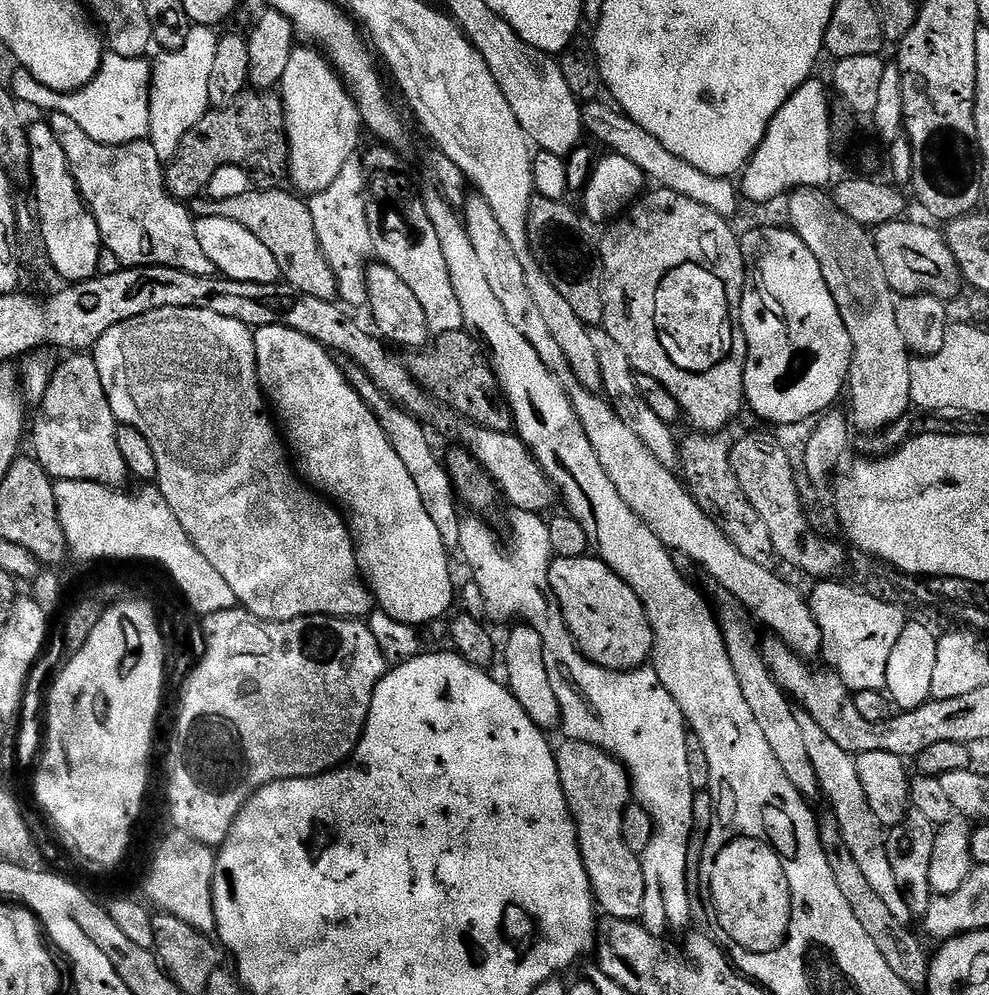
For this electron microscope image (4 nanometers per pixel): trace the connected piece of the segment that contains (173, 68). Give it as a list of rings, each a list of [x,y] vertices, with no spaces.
[[[196,26],[188,35],[188,41],[184,43],[183,48],[179,48],[177,52],[165,51],[164,57],[154,64],[154,79],[150,89],[150,99],[152,101],[152,130],[150,139],[154,150],[158,150],[160,159],[165,162],[171,162],[176,156],[180,144],[186,138],[186,134],[190,130],[194,130],[194,126],[198,126],[198,122],[205,114],[210,111],[208,104],[212,100],[212,92],[214,93],[214,66],[218,62],[218,48],[220,46],[220,36],[217,35],[211,27]]]

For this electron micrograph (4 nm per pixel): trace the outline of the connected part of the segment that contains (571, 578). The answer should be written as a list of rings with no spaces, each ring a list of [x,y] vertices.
[[[592,554],[578,558],[556,556],[553,561],[553,564],[547,565],[549,586],[552,595],[560,603],[560,612],[564,615],[569,632],[576,639],[577,647],[589,659],[616,672],[631,672],[633,668],[645,667],[653,659],[656,635],[648,611],[644,609],[643,602],[638,594],[634,594],[632,587],[610,565],[605,564],[603,559]]]

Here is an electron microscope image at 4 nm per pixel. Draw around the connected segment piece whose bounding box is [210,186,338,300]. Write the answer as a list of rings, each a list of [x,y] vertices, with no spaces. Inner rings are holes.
[[[272,186],[269,192],[240,192],[237,196],[228,196],[225,200],[216,200],[210,208],[211,215],[230,218],[246,226],[278,258],[280,271],[287,283],[293,284],[314,298],[337,299],[338,277],[328,255],[320,244],[320,235],[316,229],[312,209],[299,200],[299,195],[291,196],[288,192],[279,192],[279,187]]]

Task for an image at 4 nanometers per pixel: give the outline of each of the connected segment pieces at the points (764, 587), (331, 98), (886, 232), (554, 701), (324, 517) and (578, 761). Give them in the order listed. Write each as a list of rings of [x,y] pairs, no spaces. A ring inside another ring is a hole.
[[[583,386],[577,387],[577,389],[577,392],[573,391],[571,393],[572,401],[580,414],[581,420],[584,421],[584,429],[588,431],[588,437],[592,439],[592,445],[595,446],[596,453],[604,464],[604,469],[612,475],[612,480],[616,484],[616,489],[620,492],[620,497],[651,525],[660,540],[668,545],[673,553],[679,554],[681,557],[683,557],[682,555],[689,556],[694,563],[702,564],[709,574],[725,587],[724,590],[735,596],[761,625],[764,623],[766,627],[773,628],[780,635],[777,637],[780,637],[783,643],[794,648],[804,658],[812,658],[810,656],[818,655],[820,647],[825,647],[826,635],[820,627],[819,621],[816,620],[816,616],[812,612],[812,605],[806,599],[805,594],[803,596],[794,585],[787,584],[778,573],[771,572],[764,565],[764,562],[742,554],[742,550],[738,550],[735,544],[728,539],[723,527],[705,511],[701,501],[691,491],[688,493],[684,489],[683,482],[675,476],[677,473],[660,462],[656,455],[640,441],[638,434],[634,434],[634,430],[629,426],[623,415],[613,405],[612,409],[602,397],[596,396],[600,394],[595,391]]]
[[[300,46],[292,53],[290,66],[286,68],[282,81],[282,89],[284,88],[282,94],[289,117],[288,170],[290,180],[301,188],[299,189],[301,193],[315,194],[327,190],[342,175],[344,169],[353,163],[352,155],[360,148],[360,131],[363,133],[366,125],[355,95],[342,79],[341,73],[334,67],[333,61],[331,59],[328,61],[322,53],[315,52],[315,50],[320,51],[315,47],[304,47],[308,48]]]
[[[901,218],[875,229],[876,245],[887,268],[891,286],[901,297],[937,296],[949,298],[960,292],[960,283],[965,283],[959,261],[949,246],[945,233],[928,224],[911,224]]]
[[[520,622],[508,636],[508,648],[512,652],[503,653],[502,660],[508,663],[507,683],[512,693],[520,700],[520,705],[530,714],[538,727],[551,730],[559,729],[562,724],[562,707],[560,708],[560,692],[556,689],[556,680],[552,677],[552,668],[548,665],[550,653],[539,629],[531,623]]]
[[[197,308],[150,310],[150,314],[130,318],[106,330],[106,334],[98,338],[94,355],[98,374],[102,374],[104,392],[108,395],[108,401],[117,421],[121,425],[139,429],[153,444],[160,471],[158,490],[164,496],[164,501],[168,503],[170,510],[174,510],[174,514],[182,522],[182,526],[192,537],[196,547],[204,553],[204,557],[222,574],[222,578],[226,578],[226,582],[230,582],[230,588],[234,590],[237,601],[247,612],[253,612],[263,620],[293,620],[303,616],[364,618],[373,611],[374,597],[360,571],[360,558],[356,555],[356,546],[347,519],[323,495],[317,494],[301,479],[290,459],[285,437],[270,411],[270,404],[264,395],[264,390],[260,387],[260,378],[256,369],[256,338],[253,329],[234,318],[214,314],[214,310]]]
[[[581,740],[563,741],[561,748],[555,749],[560,781],[572,807],[572,817],[576,820],[576,829],[580,831],[580,851],[584,853],[584,864],[588,868],[588,876],[594,885],[594,895],[599,907],[609,912],[615,920],[639,921],[644,915],[644,899],[648,880],[644,876],[644,865],[641,857],[626,844],[623,834],[624,815],[634,796],[634,785],[627,768],[605,748],[582,742]]]

